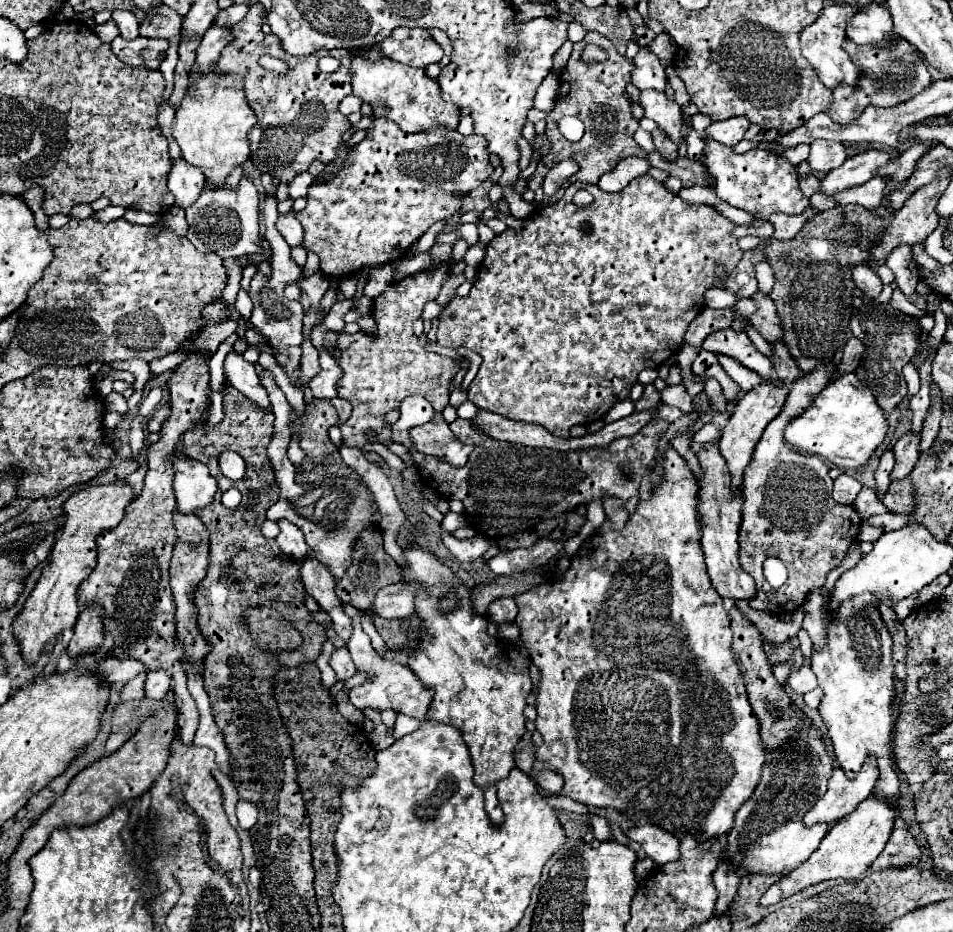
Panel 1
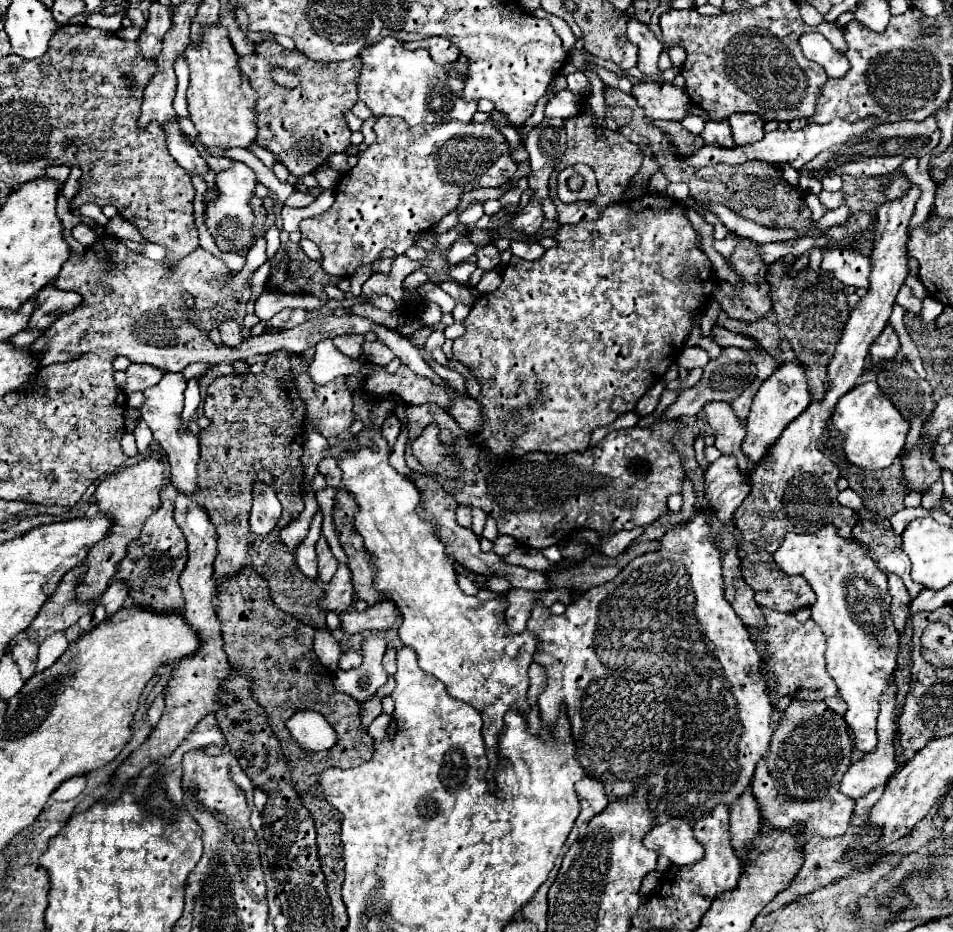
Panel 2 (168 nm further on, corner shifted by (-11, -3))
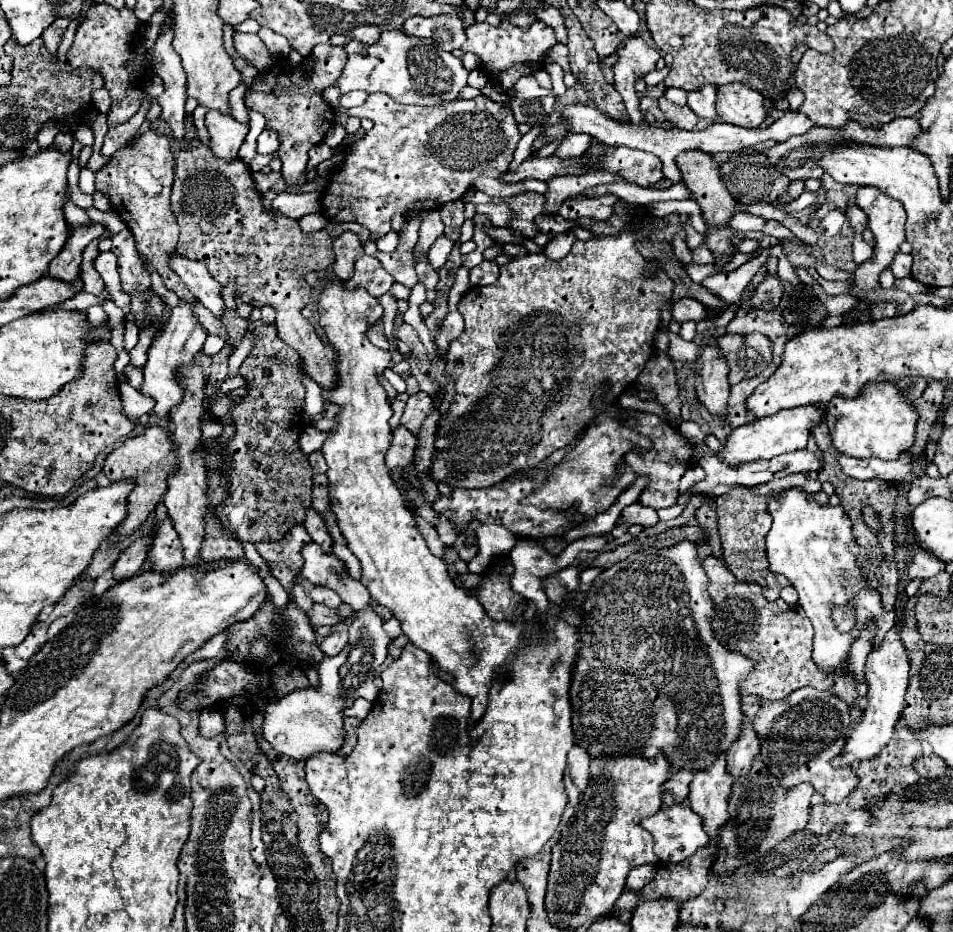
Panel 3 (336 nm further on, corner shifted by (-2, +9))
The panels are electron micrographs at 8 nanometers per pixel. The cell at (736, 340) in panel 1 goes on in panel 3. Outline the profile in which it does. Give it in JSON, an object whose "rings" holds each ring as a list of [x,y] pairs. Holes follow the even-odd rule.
{"rings":[[[683,297],[673,305],[673,321],[677,321],[677,323],[689,321],[689,319],[703,321],[705,315],[707,315],[707,307],[691,297]]]}

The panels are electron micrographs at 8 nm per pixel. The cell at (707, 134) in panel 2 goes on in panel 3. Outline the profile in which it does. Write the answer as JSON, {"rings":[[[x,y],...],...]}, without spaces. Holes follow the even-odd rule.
{"rings":[[[699,87],[699,91],[687,93],[687,103],[689,107],[705,119],[717,119],[715,111],[715,87]]]}

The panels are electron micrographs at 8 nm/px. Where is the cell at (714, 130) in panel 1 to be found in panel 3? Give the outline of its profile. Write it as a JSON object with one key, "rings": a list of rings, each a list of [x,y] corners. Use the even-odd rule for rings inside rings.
{"rings":[[[743,83],[717,87],[717,115],[719,121],[739,127],[759,127],[765,113],[765,97]]]}

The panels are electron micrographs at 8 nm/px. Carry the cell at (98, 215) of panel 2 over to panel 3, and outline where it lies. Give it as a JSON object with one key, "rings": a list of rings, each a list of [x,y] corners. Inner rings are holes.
{"rings":[[[89,169],[81,171],[79,187],[81,187],[81,191],[83,191],[83,193],[89,193],[89,195],[93,195],[93,193],[95,193],[95,175],[93,175]]]}

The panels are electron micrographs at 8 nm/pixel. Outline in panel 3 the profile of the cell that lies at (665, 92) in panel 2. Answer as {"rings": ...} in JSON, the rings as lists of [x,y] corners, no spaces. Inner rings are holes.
{"rings":[[[627,37],[617,49],[617,57],[613,65],[615,89],[621,93],[631,121],[639,123],[639,93],[635,91],[635,81],[655,69],[661,53],[649,47],[641,37]]]}

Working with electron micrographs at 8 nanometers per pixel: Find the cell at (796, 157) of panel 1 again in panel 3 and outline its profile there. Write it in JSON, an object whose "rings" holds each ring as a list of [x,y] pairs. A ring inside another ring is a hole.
{"rings":[[[797,181],[797,183],[791,183],[785,196],[779,197],[776,202],[781,204],[789,203],[799,197],[803,193],[803,181]]]}

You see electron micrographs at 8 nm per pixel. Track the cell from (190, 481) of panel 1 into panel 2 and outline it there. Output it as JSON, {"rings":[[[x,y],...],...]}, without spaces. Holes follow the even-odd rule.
{"rings":[[[164,373],[164,377],[160,379],[160,383],[156,383],[154,387],[148,387],[148,391],[144,391],[146,401],[140,407],[142,419],[148,423],[148,427],[154,433],[154,439],[160,443],[160,447],[164,449],[166,457],[168,457],[168,465],[170,465],[170,483],[176,487],[176,491],[192,497],[198,491],[198,471],[196,471],[196,463],[198,463],[198,437],[192,435],[190,431],[180,433],[180,413],[182,413],[182,405],[184,405],[184,389],[186,389],[186,379],[180,373]]]}

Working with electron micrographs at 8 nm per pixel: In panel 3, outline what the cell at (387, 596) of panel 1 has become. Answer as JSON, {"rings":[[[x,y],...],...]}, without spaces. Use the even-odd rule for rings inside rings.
{"rings":[[[315,603],[309,611],[307,611],[307,617],[309,617],[309,623],[313,629],[321,627],[321,625],[337,625],[339,623],[339,617],[337,617],[337,611],[335,609],[327,609],[325,605],[319,605]]]}

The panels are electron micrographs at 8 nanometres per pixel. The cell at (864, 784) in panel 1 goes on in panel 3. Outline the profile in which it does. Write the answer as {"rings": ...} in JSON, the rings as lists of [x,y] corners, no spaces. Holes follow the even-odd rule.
{"rings":[[[895,627],[883,637],[883,643],[869,653],[865,663],[865,683],[869,689],[869,703],[861,715],[861,723],[851,731],[843,753],[839,759],[833,759],[833,767],[855,767],[865,759],[873,759],[893,737],[893,727],[901,717],[909,685],[909,657]]]}

